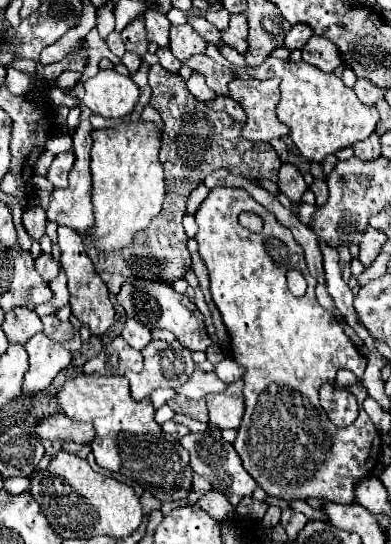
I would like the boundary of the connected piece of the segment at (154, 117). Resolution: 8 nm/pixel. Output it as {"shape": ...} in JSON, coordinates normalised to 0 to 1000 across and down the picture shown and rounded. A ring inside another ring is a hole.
{"shape":[[[376,191],[368,197],[361,217],[368,222],[396,226],[402,241],[407,241],[407,252],[412,256],[417,248],[419,228],[407,208],[391,197],[386,197],[384,191]]]}

